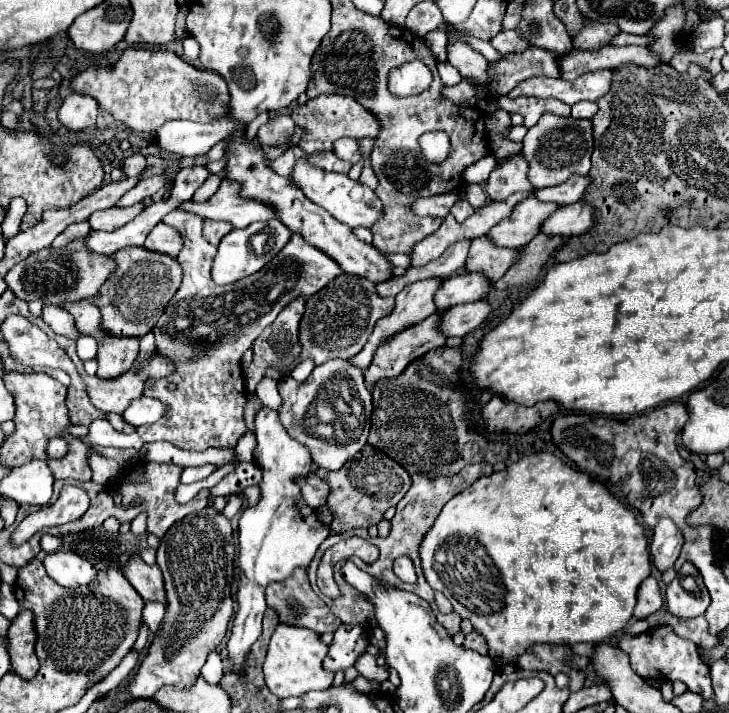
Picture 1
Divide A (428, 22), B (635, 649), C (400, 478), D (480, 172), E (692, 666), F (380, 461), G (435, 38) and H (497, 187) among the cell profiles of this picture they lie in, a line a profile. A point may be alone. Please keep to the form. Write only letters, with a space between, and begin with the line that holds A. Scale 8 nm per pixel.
A
B E
C F
D
G
H

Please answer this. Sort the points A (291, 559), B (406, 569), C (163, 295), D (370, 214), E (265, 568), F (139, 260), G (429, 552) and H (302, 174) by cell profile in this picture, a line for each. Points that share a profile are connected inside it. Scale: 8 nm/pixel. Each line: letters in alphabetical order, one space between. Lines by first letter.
A E
B
C F
D H
G

